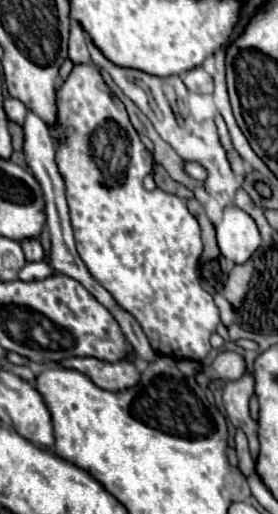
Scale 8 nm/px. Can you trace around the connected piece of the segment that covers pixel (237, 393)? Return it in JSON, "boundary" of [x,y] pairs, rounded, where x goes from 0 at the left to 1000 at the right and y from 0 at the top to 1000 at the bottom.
{"boundary":[[[885,726],[849,741],[806,745],[799,776],[806,776],[813,807],[842,831],[885,842],[899,858],[921,854],[921,839],[928,839],[928,823],[899,811],[899,800],[892,800],[892,780],[906,768],[914,768],[914,730],[906,726]]]}

